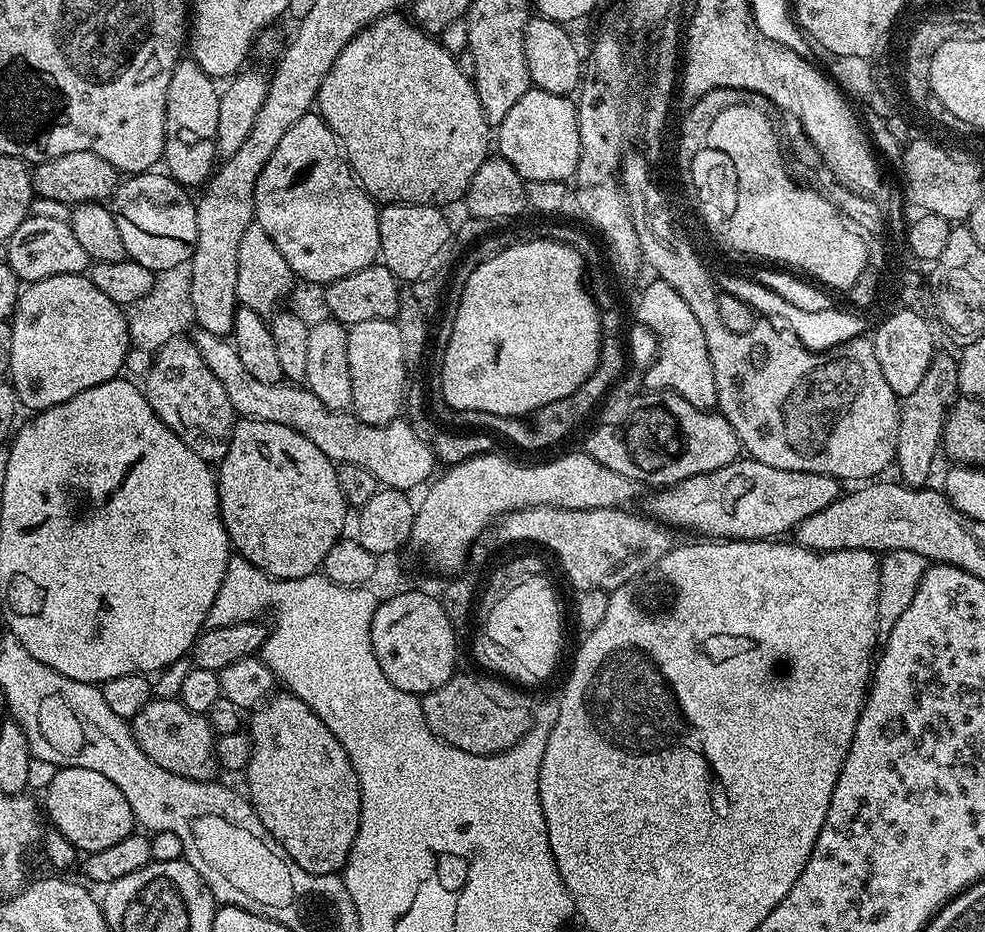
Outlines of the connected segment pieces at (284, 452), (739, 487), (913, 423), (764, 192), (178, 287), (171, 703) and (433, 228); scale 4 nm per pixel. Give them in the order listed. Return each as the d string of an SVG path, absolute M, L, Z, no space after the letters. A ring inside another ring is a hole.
M237 419L232 426L230 446L218 464L216 481L220 499L220 517L228 531L228 543L245 560L273 580L293 580L317 575L326 554L345 535L344 523L350 509L338 486L336 464L298 430L278 422Z
M751 458L735 460L733 464L722 466L710 474L698 474L671 486L661 487L652 497L649 495L647 515L669 529L685 528L688 532L701 532L701 537L722 540L771 540L783 537L783 532L791 533L810 514L826 510L830 502L842 495L841 481L834 476L814 474L802 470L778 470Z
M944 350L937 351L933 356L930 366L926 370L926 378L922 378L922 383L914 390L914 394L903 397L900 405L900 421L898 422L898 446L896 447L895 467L900 467L899 479L905 485L922 488L929 483L928 475L932 472L932 463L936 460L936 452L941 451L942 437L944 435L944 422L946 413L951 409L957 399L958 389L961 387L958 382L958 360L955 355L947 356Z
M739 104L730 106L730 110L722 110L722 114L718 114L714 131L710 134L716 148L724 148L724 152L736 160L736 172L740 172L740 205L736 207L736 220L732 220L731 247L748 256L777 260L777 265L792 270L801 268L801 273L832 290L838 290L841 284L852 284L852 279L862 267L862 240L857 240L856 235L843 228L840 212L836 208L826 209L822 202L814 202L812 191L807 186L792 181L792 176L784 169L784 160L780 157L776 132L772 129L767 114L758 109L751 104Z
M189 263L171 267L157 273L146 296L138 298L137 302L132 302L124 308L131 347L155 353L165 342L181 335L186 330L184 328L193 323L193 304L189 298L191 281L192 267Z
M153 698L146 706L132 717L130 721L132 736L138 746L150 758L158 762L162 770L178 774L191 780L211 781L218 772L216 763L216 733L213 732L207 715L192 712L179 699L160 700Z
M384 204L379 209L379 259L397 280L416 280L448 244L448 220L435 204Z

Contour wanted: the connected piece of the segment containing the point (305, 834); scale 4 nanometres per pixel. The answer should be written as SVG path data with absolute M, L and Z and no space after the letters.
M284 690L273 695L251 713L252 753L246 769L247 799L258 814L262 826L286 850L302 870L315 876L335 876L348 861L360 821L360 783L354 766L338 738L330 734L326 722L314 714L306 702Z

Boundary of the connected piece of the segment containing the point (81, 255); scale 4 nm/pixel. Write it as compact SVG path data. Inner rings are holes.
M29 214L14 230L7 245L9 264L14 270L16 279L33 284L42 278L54 278L58 274L84 274L90 267L90 261L85 248L74 238L74 230L67 220L33 216Z

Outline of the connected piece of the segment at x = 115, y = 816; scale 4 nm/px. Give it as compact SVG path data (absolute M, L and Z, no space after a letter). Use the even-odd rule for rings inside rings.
M57 768L54 782L50 782L42 799L47 819L49 816L56 823L53 824L55 831L63 834L81 853L106 850L106 846L114 846L114 842L122 842L122 838L133 835L134 817L130 802L126 802L126 794L122 794L110 778L95 770Z

